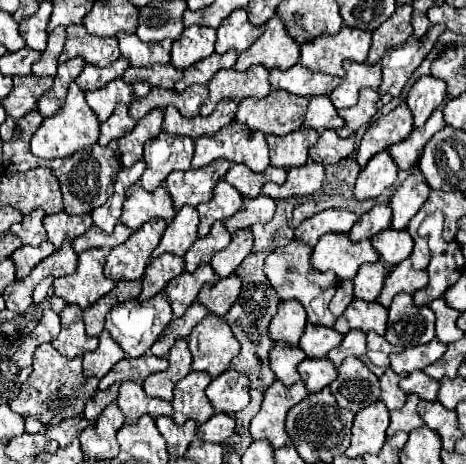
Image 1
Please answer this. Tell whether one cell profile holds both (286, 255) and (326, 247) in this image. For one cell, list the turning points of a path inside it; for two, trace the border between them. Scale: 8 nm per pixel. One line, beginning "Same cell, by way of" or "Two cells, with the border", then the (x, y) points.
Two cells, with the border (313, 247), (311, 256), (313, 266), (321, 272), (334, 272), (334, 275), (337, 275), (339, 280)

